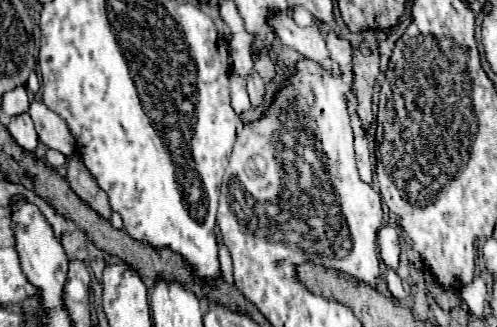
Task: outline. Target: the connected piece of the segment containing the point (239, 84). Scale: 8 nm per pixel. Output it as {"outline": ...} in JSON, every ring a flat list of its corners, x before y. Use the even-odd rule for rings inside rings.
{"outline":[[240,75,230,77,230,99,232,99,234,109,248,109,250,107,248,93,246,93,246,83]]}

